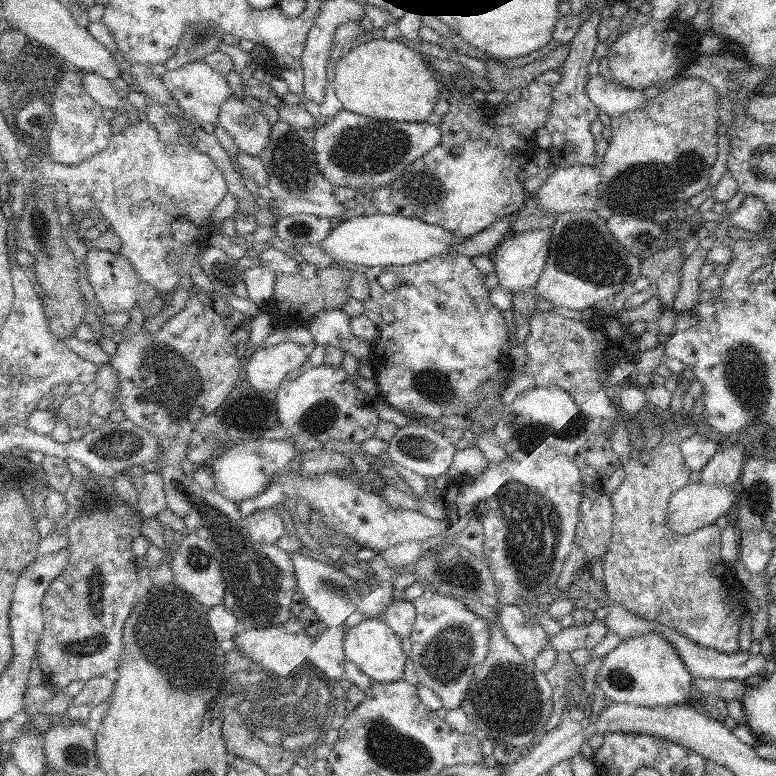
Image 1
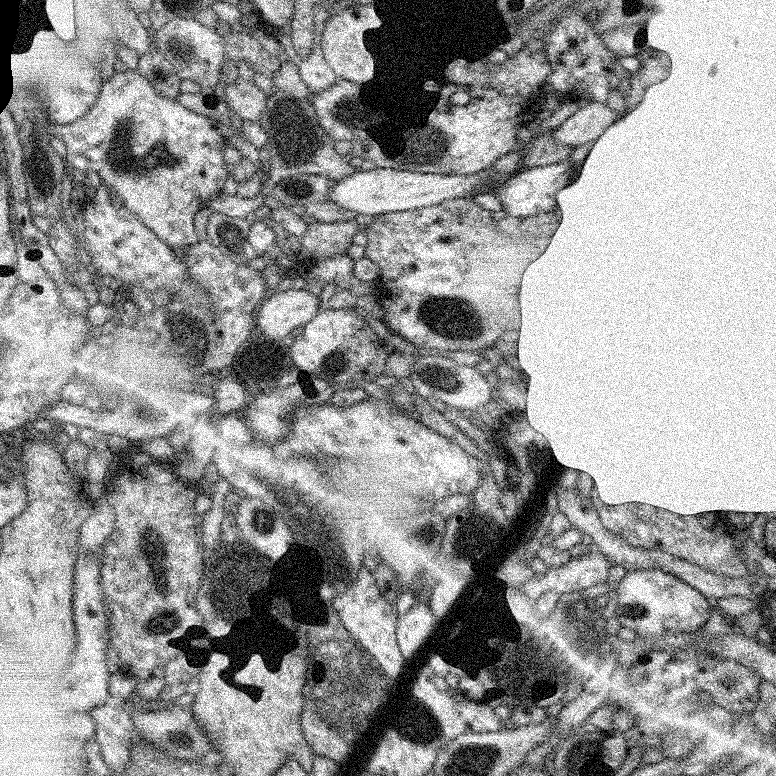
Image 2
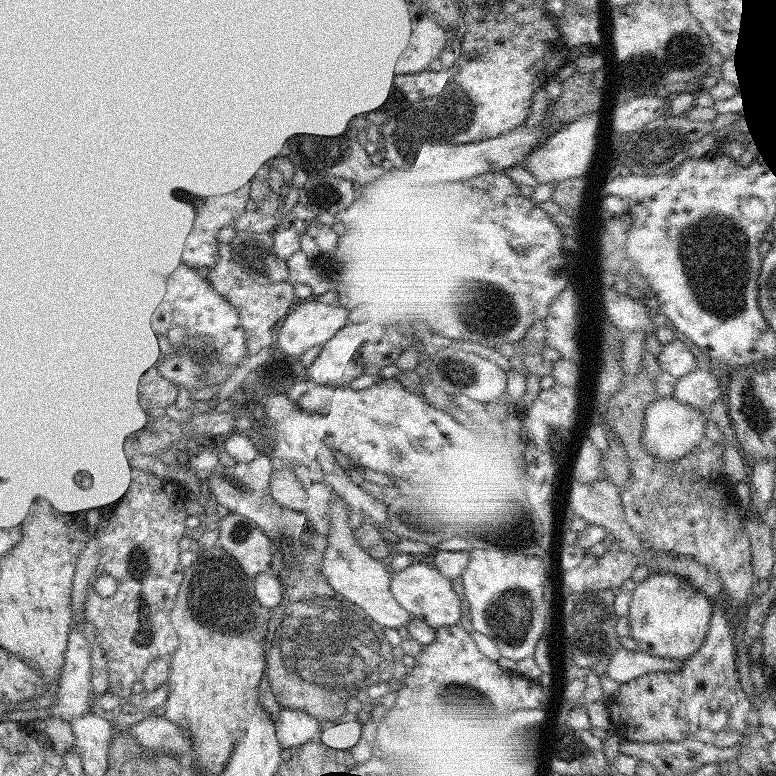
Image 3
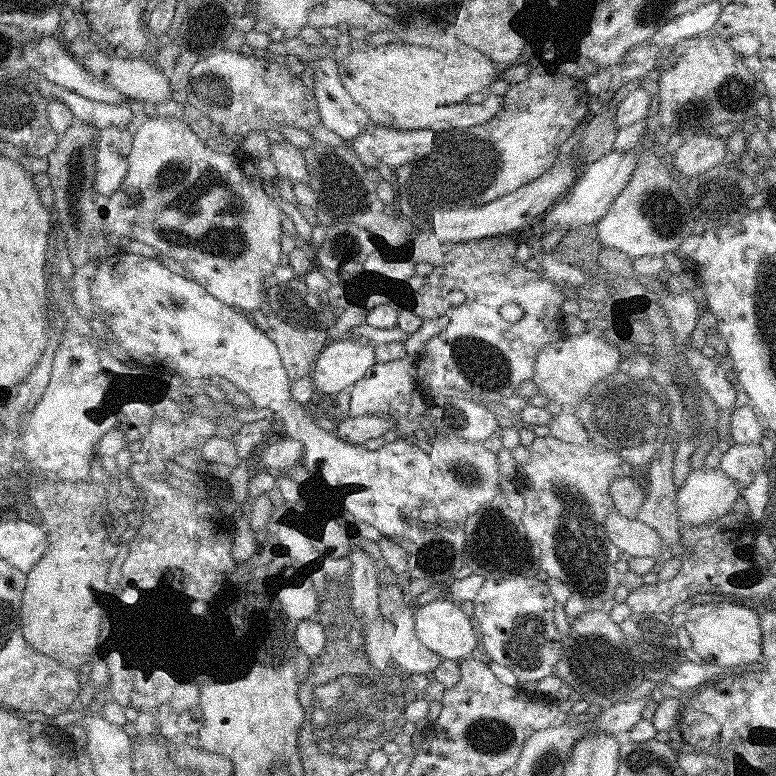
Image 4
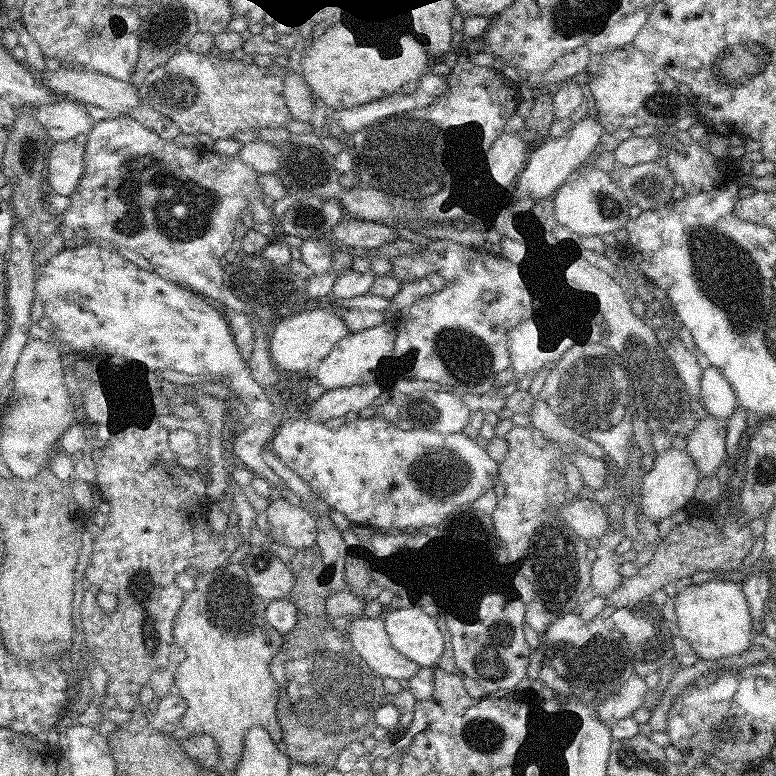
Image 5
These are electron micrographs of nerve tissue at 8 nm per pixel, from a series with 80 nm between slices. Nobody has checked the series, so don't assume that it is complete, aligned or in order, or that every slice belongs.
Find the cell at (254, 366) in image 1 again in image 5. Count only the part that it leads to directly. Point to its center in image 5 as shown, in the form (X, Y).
(300, 342)

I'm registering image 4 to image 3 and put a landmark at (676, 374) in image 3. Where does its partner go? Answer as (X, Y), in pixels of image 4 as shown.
(732, 440)

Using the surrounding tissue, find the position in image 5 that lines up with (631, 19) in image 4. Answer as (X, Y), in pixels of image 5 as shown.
(553, 22)

